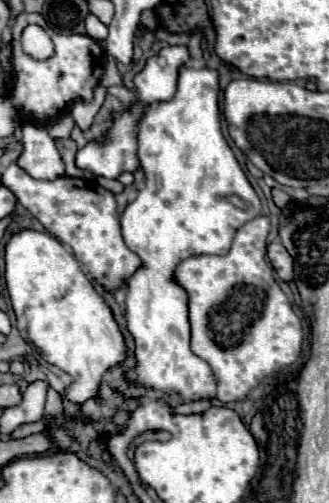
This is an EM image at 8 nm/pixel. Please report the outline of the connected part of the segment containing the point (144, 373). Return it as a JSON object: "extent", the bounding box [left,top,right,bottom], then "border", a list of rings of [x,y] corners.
{"extent":[121,68,261,400],"border":[[[187,68],[179,70],[179,86],[171,100],[153,102],[139,124],[139,162],[145,172],[145,188],[127,204],[121,216],[123,240],[141,258],[141,266],[127,278],[127,328],[135,338],[137,370],[127,378],[139,380],[147,388],[177,392],[185,400],[213,398],[215,378],[209,364],[191,352],[189,296],[175,282],[175,268],[181,260],[197,254],[227,254],[239,226],[261,214],[261,200],[241,170],[235,154],[223,138],[219,124],[219,80],[217,70]]]}

